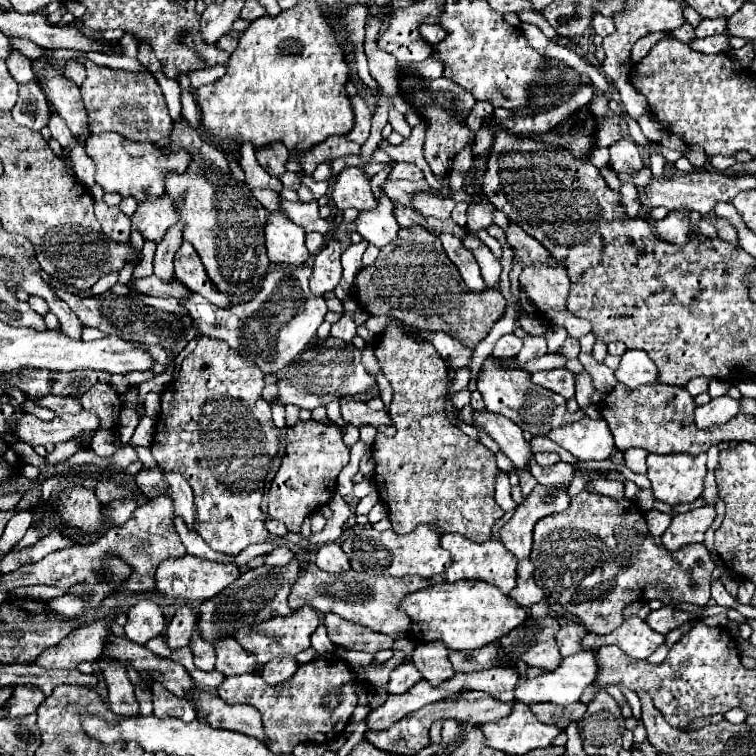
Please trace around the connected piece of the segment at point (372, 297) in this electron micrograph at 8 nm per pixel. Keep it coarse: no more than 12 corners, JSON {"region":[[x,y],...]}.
{"region":[[403,227],[355,275],[369,315],[465,347],[507,307],[469,291],[439,237]]}

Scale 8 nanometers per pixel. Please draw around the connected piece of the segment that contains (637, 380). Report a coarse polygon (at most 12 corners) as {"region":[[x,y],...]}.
{"region":[[629,349],[615,377],[629,389],[657,383],[657,367],[645,351]]}

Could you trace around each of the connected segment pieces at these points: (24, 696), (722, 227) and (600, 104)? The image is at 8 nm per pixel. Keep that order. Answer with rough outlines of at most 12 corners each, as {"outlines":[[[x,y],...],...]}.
{"outlines":[[[29,685],[15,687],[7,717],[35,713],[45,695]],[[713,219],[717,237],[739,247],[735,229],[727,219]],[[601,93],[589,103],[593,115],[605,117],[609,97]]]}

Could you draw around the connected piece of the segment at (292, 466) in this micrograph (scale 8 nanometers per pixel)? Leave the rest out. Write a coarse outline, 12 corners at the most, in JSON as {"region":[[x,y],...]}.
{"region":[[339,425],[285,431],[269,515],[299,533],[349,463]]}

